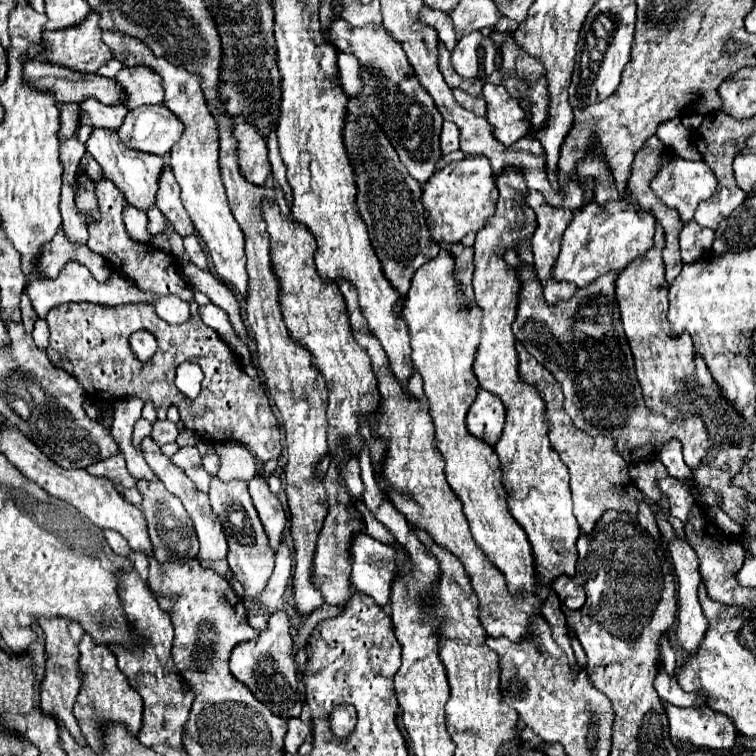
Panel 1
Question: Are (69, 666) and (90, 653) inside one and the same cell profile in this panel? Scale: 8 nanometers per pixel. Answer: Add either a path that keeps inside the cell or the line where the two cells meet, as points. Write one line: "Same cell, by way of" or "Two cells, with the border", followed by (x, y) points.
Two cells, with the border (86, 633), (83, 634), (83, 639), (79, 642), (79, 666), (80, 671), (84, 673), (84, 682), (73, 708), (75, 718), (78, 720)

